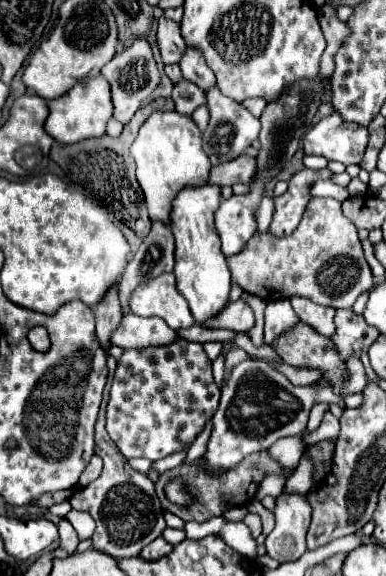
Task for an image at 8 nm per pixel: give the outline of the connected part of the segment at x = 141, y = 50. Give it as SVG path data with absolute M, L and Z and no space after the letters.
M136 38L130 48L122 50L112 58L104 68L102 76L110 82L112 86L112 102L114 102L114 118L122 124L128 124L134 116L134 112L140 108L140 104L152 94L152 90L160 84L160 72L156 68L152 48L146 40Z

